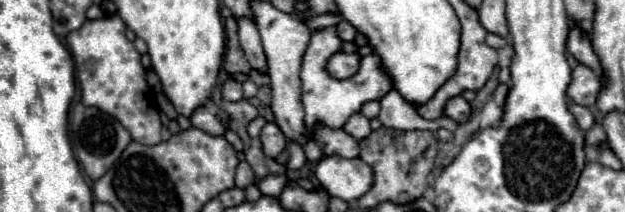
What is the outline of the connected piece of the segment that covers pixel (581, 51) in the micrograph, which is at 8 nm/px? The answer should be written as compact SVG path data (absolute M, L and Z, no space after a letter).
M573 26L571 32L569 32L569 38L567 38L567 50L585 66L593 68L593 70L601 70L601 62L599 62L599 56L595 54L593 50L593 44L591 44L591 38L589 34L585 34L579 26Z

